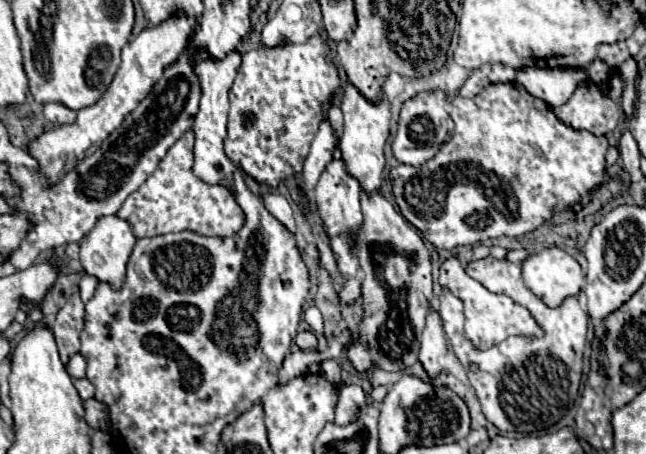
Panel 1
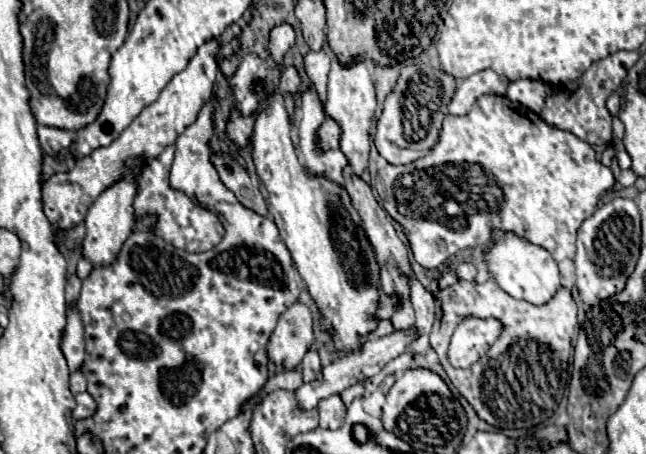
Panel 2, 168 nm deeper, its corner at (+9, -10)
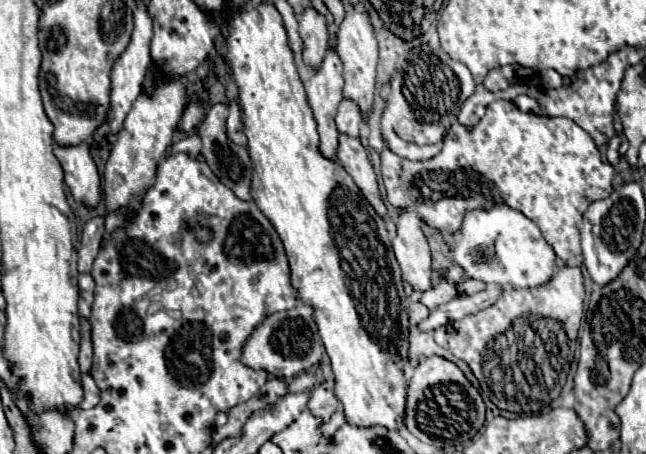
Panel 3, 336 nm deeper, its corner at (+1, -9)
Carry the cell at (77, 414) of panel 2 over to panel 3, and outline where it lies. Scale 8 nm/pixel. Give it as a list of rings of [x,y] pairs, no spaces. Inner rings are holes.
[[[82,373],[82,387],[84,387],[84,399],[80,401],[78,407],[80,409],[90,409],[100,401],[100,391],[98,391],[98,387],[96,387],[96,383],[94,383],[90,373],[88,375]]]

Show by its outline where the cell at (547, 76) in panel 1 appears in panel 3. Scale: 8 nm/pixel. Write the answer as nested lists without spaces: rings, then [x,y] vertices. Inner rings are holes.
[[[518,95],[518,97],[514,99],[514,103],[516,103],[516,107],[518,107],[520,111],[524,111],[524,113],[538,113],[538,111],[540,111],[536,99],[532,99],[532,97],[528,97],[528,95]]]

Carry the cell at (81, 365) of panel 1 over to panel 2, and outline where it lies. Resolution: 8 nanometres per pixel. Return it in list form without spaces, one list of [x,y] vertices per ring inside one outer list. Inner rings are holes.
[[[68,310],[68,324],[60,348],[68,362],[70,374],[76,372],[76,368],[80,368],[84,360],[84,328],[76,310]]]

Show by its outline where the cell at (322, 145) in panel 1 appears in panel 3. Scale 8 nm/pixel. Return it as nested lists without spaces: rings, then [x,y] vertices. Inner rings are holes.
[[[342,99],[340,107],[338,107],[338,115],[336,115],[338,131],[346,133],[350,137],[358,137],[360,123],[362,123],[362,115],[360,115],[360,109],[356,107],[356,103],[352,103],[350,99]]]

